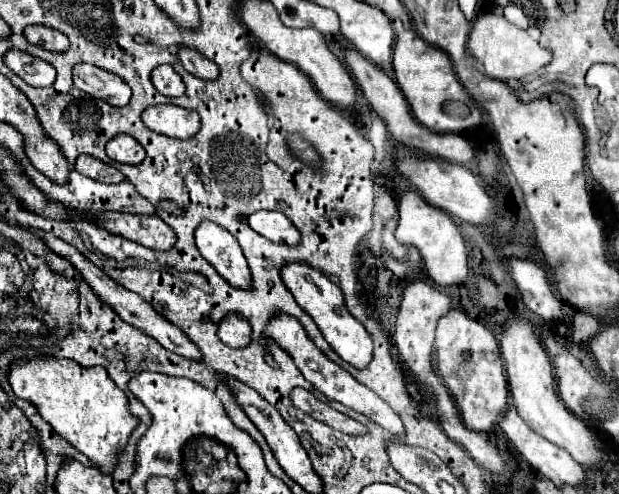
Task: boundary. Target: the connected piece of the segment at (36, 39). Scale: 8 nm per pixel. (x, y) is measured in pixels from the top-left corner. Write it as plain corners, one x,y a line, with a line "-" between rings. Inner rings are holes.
44,25
26,27
24,37
28,39
28,43
44,47
44,49
54,51
54,53
64,53
64,51
70,49
70,41
68,41
68,37
64,33
54,31
50,27
44,27

